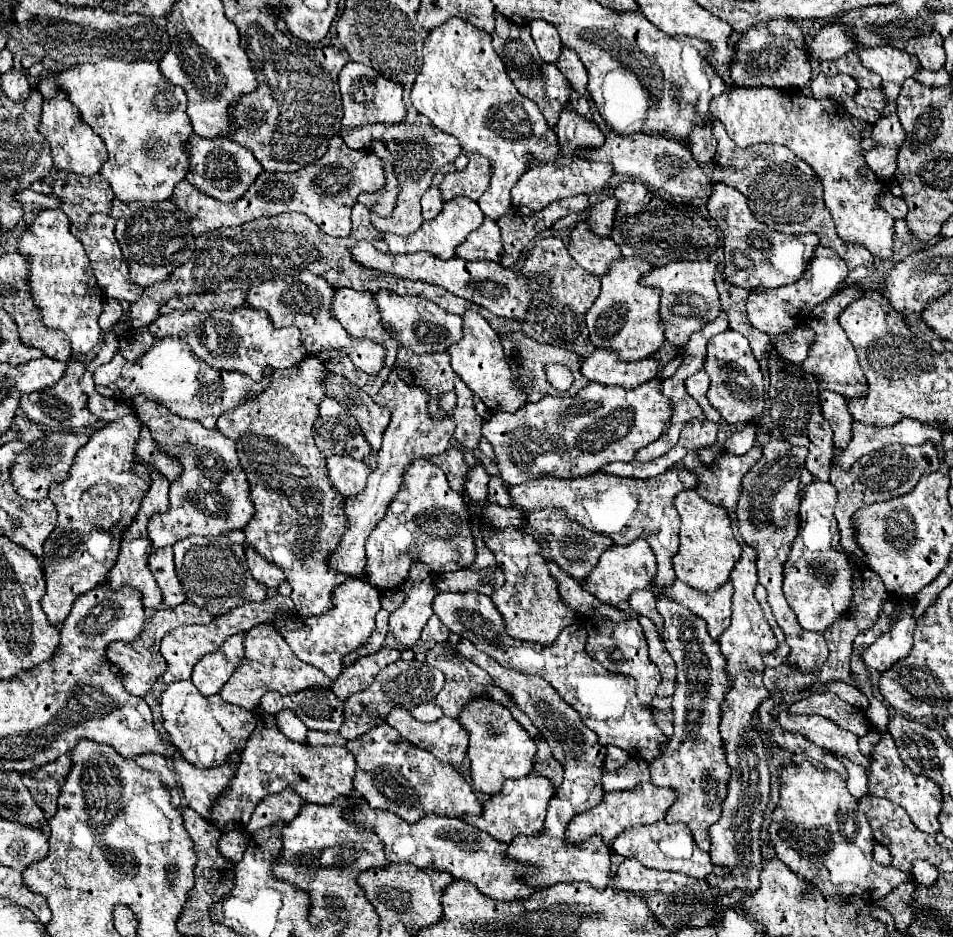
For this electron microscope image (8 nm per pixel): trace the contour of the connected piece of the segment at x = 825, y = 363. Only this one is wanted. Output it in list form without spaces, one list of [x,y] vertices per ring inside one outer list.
[[[850,285],[842,291],[838,291],[838,295],[834,295],[832,299],[828,299],[826,303],[814,307],[814,311],[808,315],[806,325],[814,331],[814,335],[818,335],[818,339],[814,339],[814,347],[810,347],[810,355],[806,357],[806,363],[802,363],[804,371],[814,373],[820,379],[820,389],[828,389],[834,393],[840,393],[844,397],[860,397],[866,393],[866,377],[858,365],[854,347],[850,343],[850,339],[846,337],[846,333],[842,331],[840,323],[838,323],[838,315],[852,303],[858,301],[862,297],[866,289],[862,289],[862,285]]]

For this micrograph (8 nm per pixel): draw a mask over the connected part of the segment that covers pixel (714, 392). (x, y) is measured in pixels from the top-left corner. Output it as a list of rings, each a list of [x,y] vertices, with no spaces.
[[[726,329],[724,333],[714,335],[714,339],[710,339],[704,369],[708,371],[708,377],[710,377],[708,401],[722,415],[724,421],[732,425],[736,423],[744,425],[764,411],[762,373],[760,373],[758,361],[754,361],[748,339],[742,337],[738,331]]]

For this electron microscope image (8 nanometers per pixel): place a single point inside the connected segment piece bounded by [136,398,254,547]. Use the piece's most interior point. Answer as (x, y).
(210, 497)

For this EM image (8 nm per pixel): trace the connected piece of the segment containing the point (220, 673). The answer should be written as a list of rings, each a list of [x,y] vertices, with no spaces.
[[[246,633],[232,635],[230,639],[226,639],[226,643],[218,651],[202,657],[194,665],[192,683],[198,687],[202,695],[216,695],[224,685],[224,681],[230,679],[238,663],[242,663],[244,637]]]

